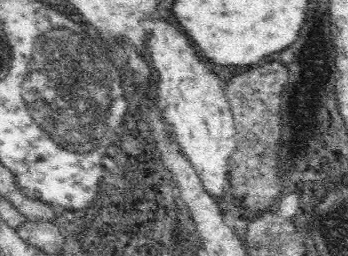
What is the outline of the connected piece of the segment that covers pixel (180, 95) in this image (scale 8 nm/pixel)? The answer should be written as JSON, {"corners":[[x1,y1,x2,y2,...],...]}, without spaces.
{"corners":[[147,21,146,27,151,27,149,49,151,49,151,64,157,69,157,84,159,109,163,119,171,127,171,135,179,152,191,162,195,168,203,188,211,194,220,205,227,194,224,190,229,183,231,160,237,147,235,137,234,115,227,96,223,93,222,81,207,65,193,55,195,49,189,47,189,39,181,35,181,31,169,21]]}

